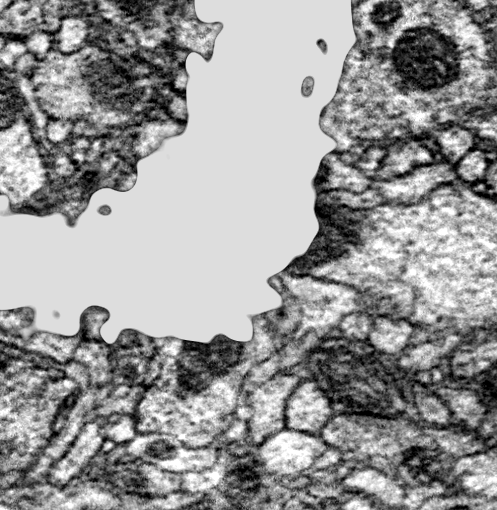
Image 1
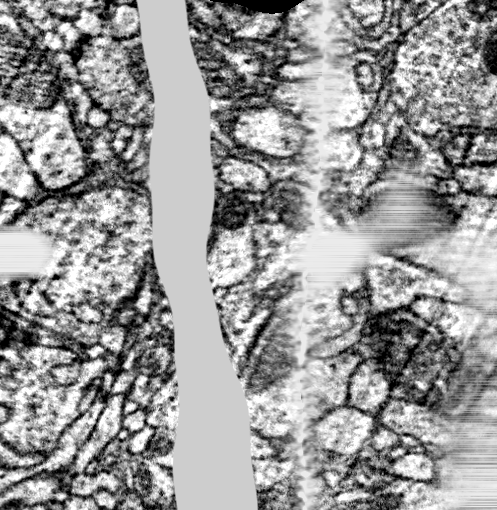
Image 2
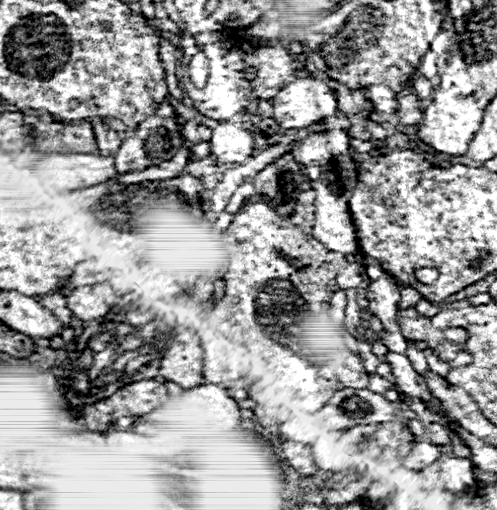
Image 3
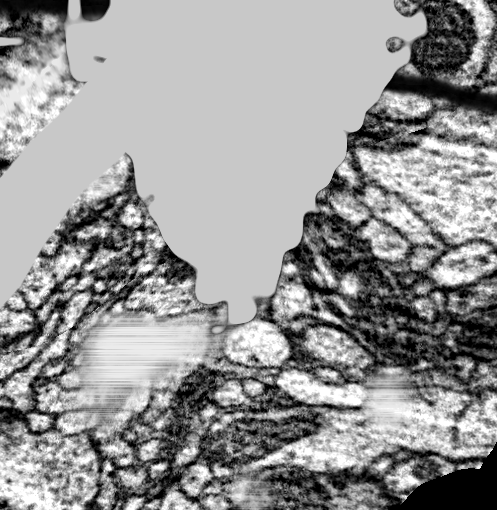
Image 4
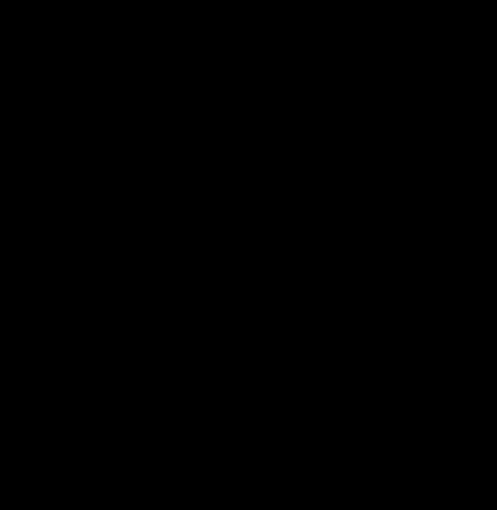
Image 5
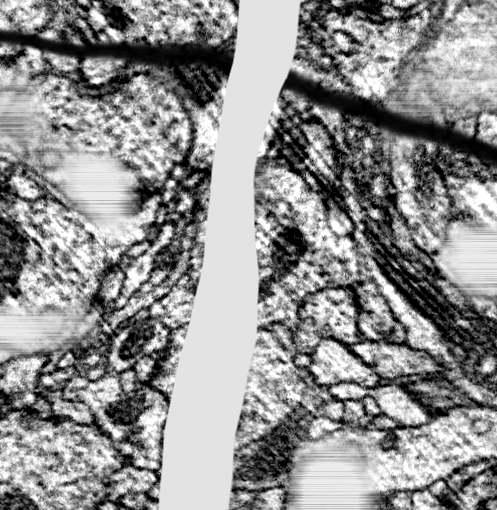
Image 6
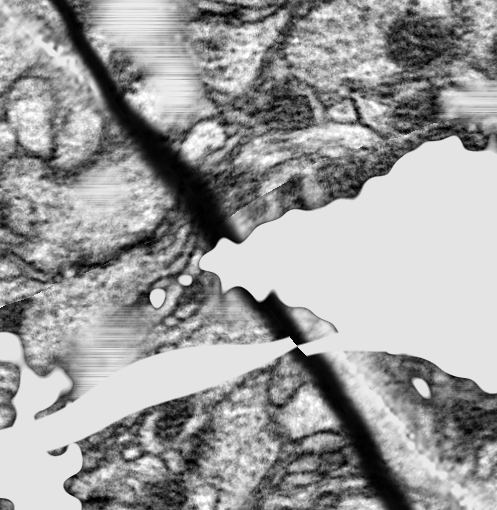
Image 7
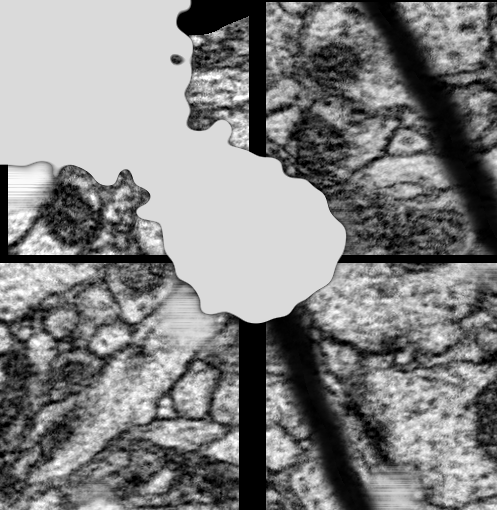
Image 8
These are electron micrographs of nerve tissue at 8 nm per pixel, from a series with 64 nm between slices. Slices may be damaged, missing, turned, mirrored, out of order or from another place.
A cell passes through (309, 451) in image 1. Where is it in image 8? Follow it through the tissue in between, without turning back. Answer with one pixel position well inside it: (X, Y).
(270, 447)

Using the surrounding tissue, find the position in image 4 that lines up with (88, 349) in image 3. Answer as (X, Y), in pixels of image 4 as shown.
(388, 295)

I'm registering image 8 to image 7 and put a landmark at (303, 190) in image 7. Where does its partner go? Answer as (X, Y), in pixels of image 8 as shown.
(469, 244)

